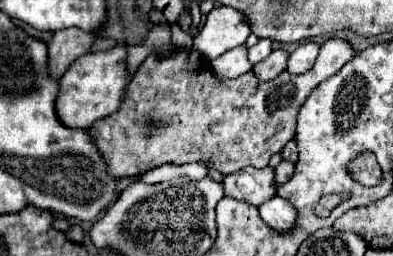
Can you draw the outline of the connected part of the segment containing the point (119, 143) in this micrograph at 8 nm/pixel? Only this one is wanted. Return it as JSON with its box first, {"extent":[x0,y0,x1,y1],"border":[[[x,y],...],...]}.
{"extent":[90,38,354,178],"border":[[[332,38],[322,44],[312,70],[304,74],[296,76],[282,72],[270,82],[258,82],[258,78],[252,72],[246,72],[240,78],[220,82],[210,72],[206,60],[196,50],[178,48],[170,56],[162,56],[162,58],[150,54],[140,64],[130,86],[126,86],[126,98],[122,100],[122,106],[114,114],[94,122],[90,128],[90,136],[94,138],[96,148],[102,154],[114,178],[126,178],[126,176],[138,178],[144,172],[162,166],[166,162],[170,164],[208,162],[208,166],[220,170],[222,174],[230,174],[246,166],[264,168],[268,166],[268,160],[274,154],[282,152],[282,148],[294,138],[298,110],[304,104],[304,100],[310,96],[310,92],[320,82],[334,76],[352,56],[354,50],[348,42]]]}

